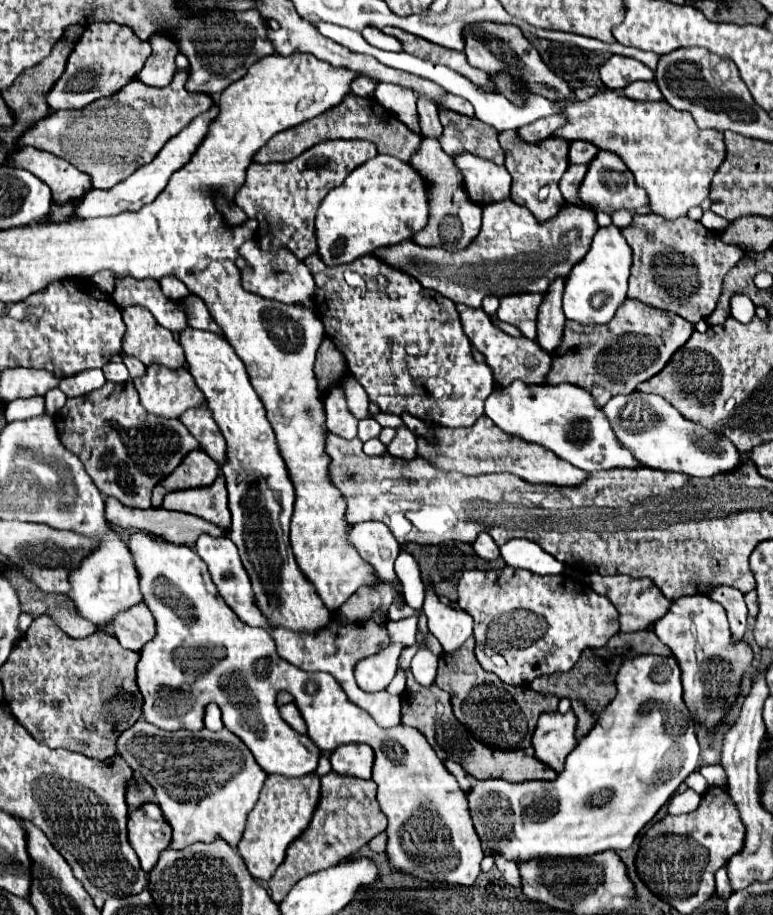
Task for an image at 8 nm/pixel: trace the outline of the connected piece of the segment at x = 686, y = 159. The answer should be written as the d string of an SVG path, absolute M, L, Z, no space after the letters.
M603 88L589 100L567 104L563 116L565 126L555 130L553 136L569 142L591 142L615 152L633 172L637 186L647 192L651 212L665 220L685 216L689 208L699 206L709 196L711 178L725 158L723 132L701 130L691 114L675 110L665 100L635 102Z

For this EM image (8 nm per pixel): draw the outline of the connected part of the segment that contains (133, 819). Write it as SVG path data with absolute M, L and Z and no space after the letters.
M155 802L129 812L129 842L145 872L155 866L159 852L171 844L171 826Z

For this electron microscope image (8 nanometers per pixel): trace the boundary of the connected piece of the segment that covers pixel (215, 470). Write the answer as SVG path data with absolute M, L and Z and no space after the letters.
M193 450L183 458L183 462L167 478L163 478L153 488L153 506L155 508L161 506L163 496L167 492L211 486L217 476L219 476L219 466L203 450Z

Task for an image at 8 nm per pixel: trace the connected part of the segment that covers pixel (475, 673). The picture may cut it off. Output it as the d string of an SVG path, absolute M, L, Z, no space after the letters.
M469 638L457 652L451 652L451 654L443 654L439 658L439 672L437 672L437 680L435 684L449 692L451 696L451 704L453 704L453 712L455 712L455 718L479 740L483 742L485 746L491 746L491 748L501 748L501 750L511 750L511 748L525 748L525 746L531 746L531 738L533 738L533 732L535 732L535 726L537 726L537 720L543 712L557 712L557 704L559 704L559 698L553 696L553 694L539 694L539 692L533 692L529 686L511 686L501 682L499 676L495 676L493 672L487 672L479 660L475 658L475 638Z

